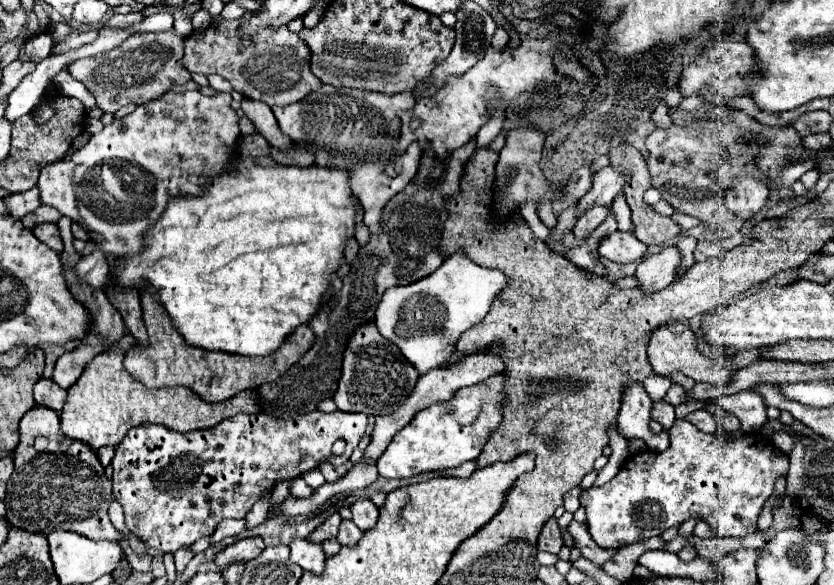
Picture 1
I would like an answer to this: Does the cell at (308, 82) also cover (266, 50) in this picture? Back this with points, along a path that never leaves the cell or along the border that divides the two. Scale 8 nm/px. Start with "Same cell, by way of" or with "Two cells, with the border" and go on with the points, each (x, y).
Same cell, by way of (299, 67)

